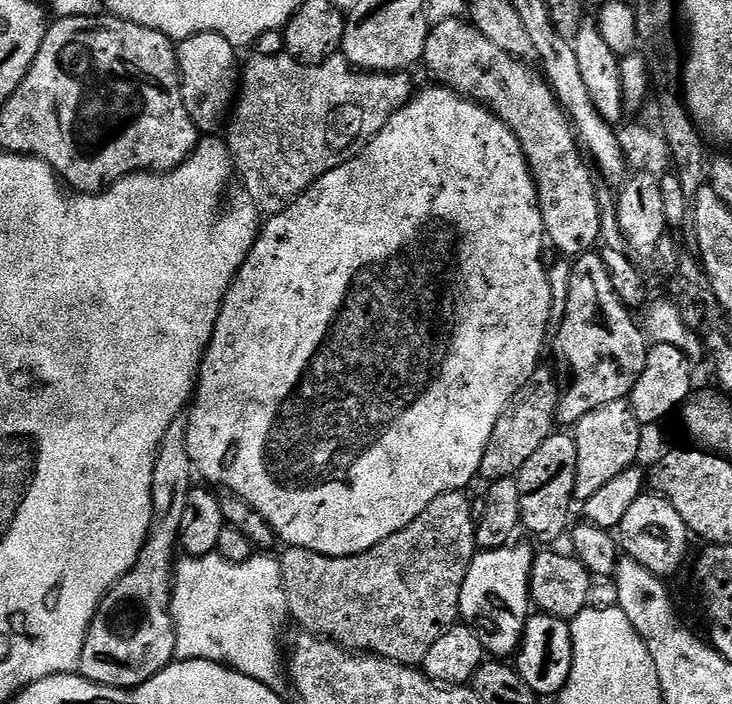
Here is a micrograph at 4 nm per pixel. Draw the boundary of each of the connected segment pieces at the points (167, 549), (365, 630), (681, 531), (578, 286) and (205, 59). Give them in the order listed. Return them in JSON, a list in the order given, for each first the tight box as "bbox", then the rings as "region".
[{"bbox":[79,410,194,688],"region":[[[182,410],[163,435],[152,475],[152,525],[135,566],[104,595],[82,646],[79,675],[107,688],[137,688],[154,678],[176,654],[172,585],[186,498],[194,487],[194,465],[186,450],[188,412]]]},{"bbox":[279,490,478,665],"region":[[[453,490],[436,496],[410,526],[357,556],[323,556],[299,546],[285,547],[279,561],[289,617],[297,620],[303,631],[331,640],[350,652],[380,656],[396,664],[423,665],[430,646],[460,620],[462,582],[466,582],[470,562],[478,551],[474,508],[472,512],[472,504],[464,495],[463,491]]]},{"bbox":[618,494,690,578],"region":[[[641,494],[630,510],[626,510],[618,529],[618,543],[623,555],[640,562],[646,570],[661,578],[669,578],[683,566],[688,540],[690,533],[686,522],[682,522],[682,514],[678,514],[668,500],[655,494]]]},{"bbox":[555,251,649,426],"region":[[[599,251],[587,252],[571,261],[572,273],[569,278],[569,296],[566,298],[564,315],[559,317],[560,329],[555,329],[556,356],[568,375],[568,384],[563,385],[560,394],[560,405],[556,411],[556,423],[563,426],[574,426],[586,414],[606,406],[607,403],[618,402],[629,395],[637,378],[642,374],[647,361],[649,345],[641,325],[632,321],[633,313],[618,298],[610,276],[606,274],[606,264],[602,262]]]},{"bbox":[176,32,238,134],"region":[[[203,32],[179,41],[176,61],[180,67],[180,89],[188,116],[202,134],[216,134],[225,127],[238,96],[238,49],[222,34]]]}]

